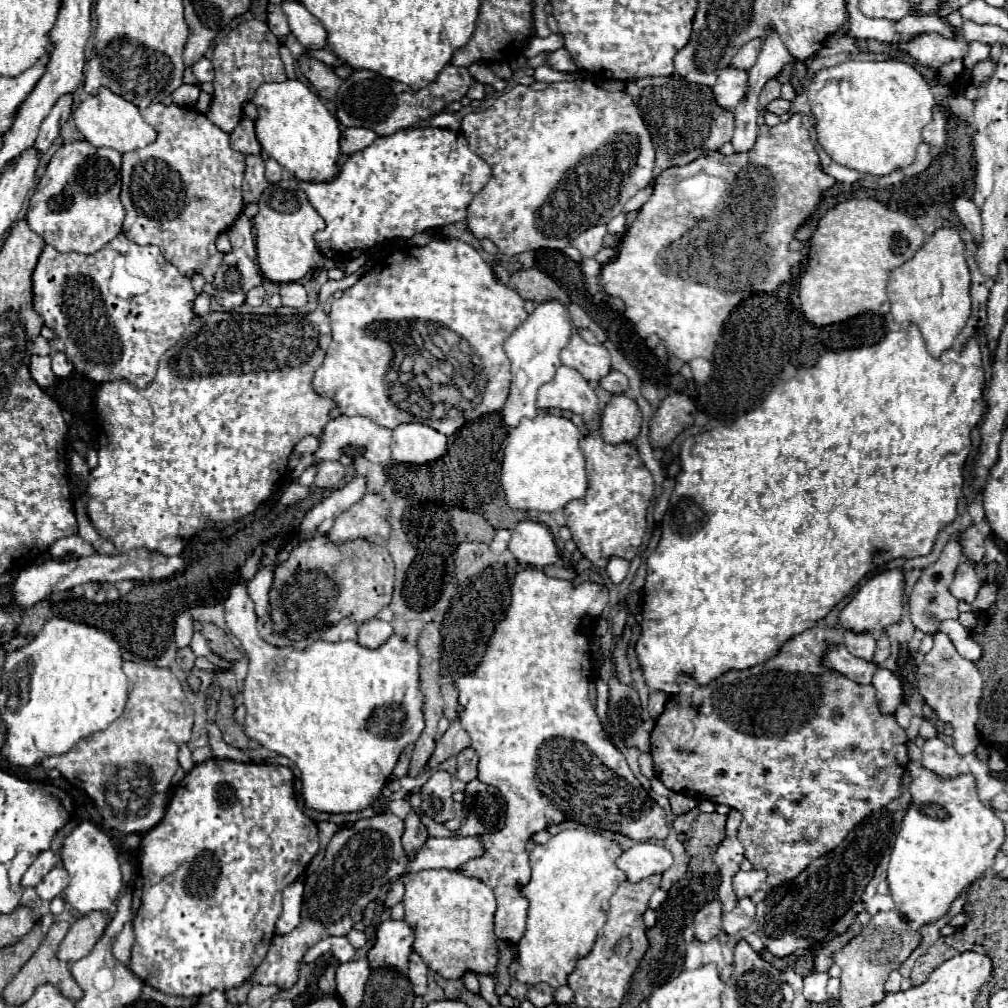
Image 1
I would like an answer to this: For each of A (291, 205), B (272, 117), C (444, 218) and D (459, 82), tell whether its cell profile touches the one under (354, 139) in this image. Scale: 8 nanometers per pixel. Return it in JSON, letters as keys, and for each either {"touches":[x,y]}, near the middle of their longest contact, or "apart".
{"A":"apart","B":{"touches":[340,143]},"C":{"touches":[360,149]},"D":{"touches":[363,127]}}

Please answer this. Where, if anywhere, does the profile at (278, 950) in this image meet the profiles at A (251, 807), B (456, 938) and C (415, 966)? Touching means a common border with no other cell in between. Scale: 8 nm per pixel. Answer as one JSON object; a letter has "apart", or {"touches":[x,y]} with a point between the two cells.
{"A":{"touches":[263,959]},"B":{"touches":[430,868]},"C":"apart"}

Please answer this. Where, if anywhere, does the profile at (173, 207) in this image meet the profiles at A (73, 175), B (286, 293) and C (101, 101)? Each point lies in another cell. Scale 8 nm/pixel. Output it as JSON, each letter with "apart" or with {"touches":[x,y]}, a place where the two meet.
{"A":{"touches":[119,194]},"B":"apart","C":{"touches":[149,143]}}

